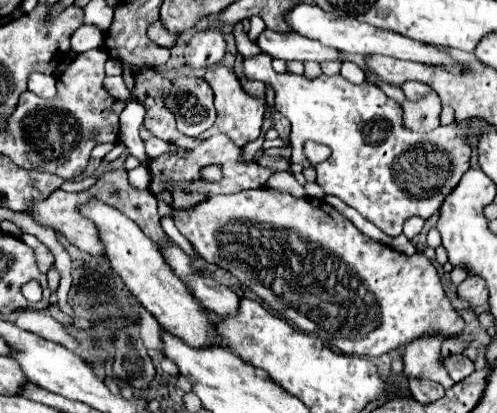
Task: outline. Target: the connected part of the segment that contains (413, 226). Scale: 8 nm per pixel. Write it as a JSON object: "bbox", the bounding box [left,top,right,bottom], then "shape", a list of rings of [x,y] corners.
{"bbox":[404,217,424,239],"shape":[[[412,217],[412,219],[408,219],[408,221],[404,223],[404,235],[406,235],[408,239],[412,239],[414,235],[420,233],[422,225],[424,225],[424,219],[420,219],[420,217]]]}

